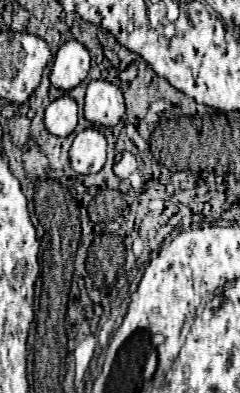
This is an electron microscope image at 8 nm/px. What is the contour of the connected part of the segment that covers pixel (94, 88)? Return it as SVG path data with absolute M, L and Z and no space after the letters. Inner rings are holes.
M92 80L86 88L84 118L94 126L116 126L124 116L124 98L118 86Z

